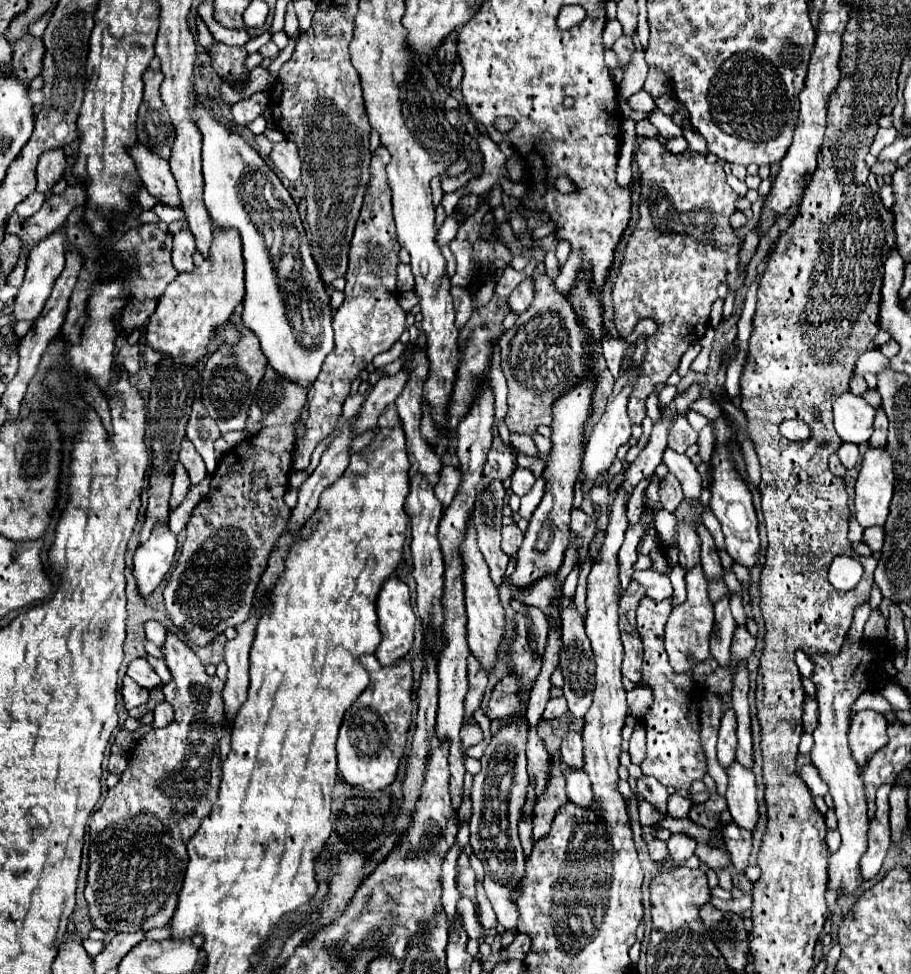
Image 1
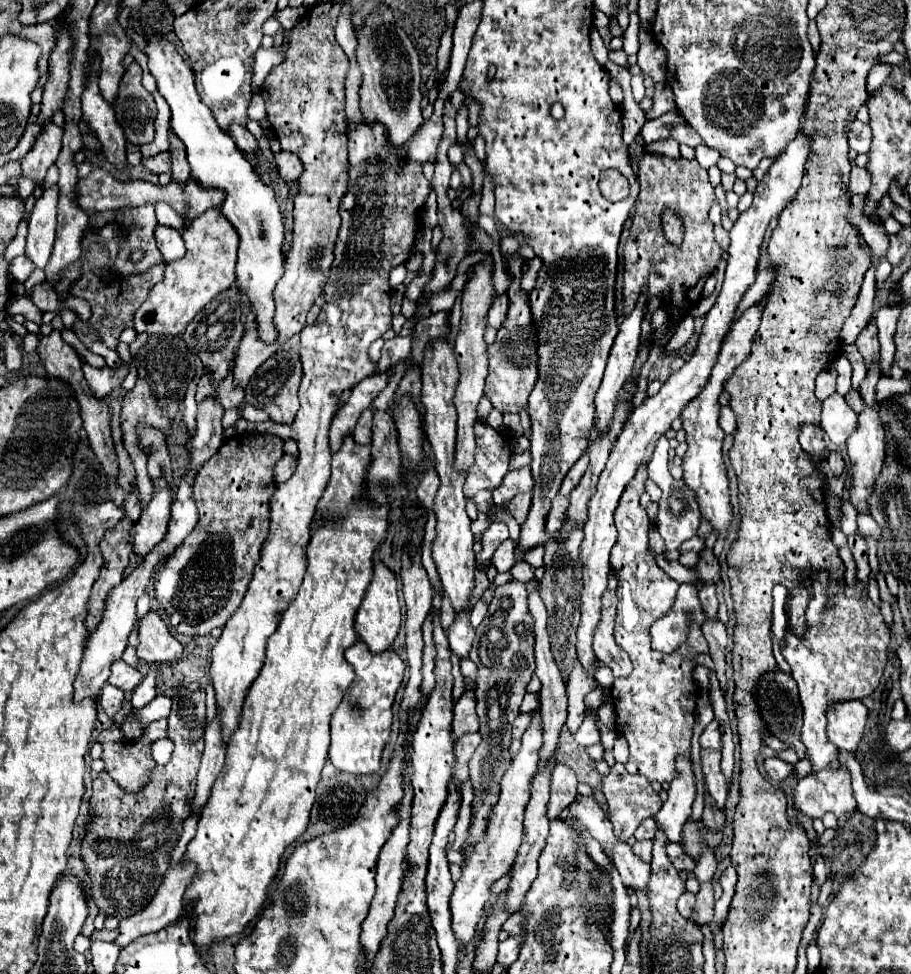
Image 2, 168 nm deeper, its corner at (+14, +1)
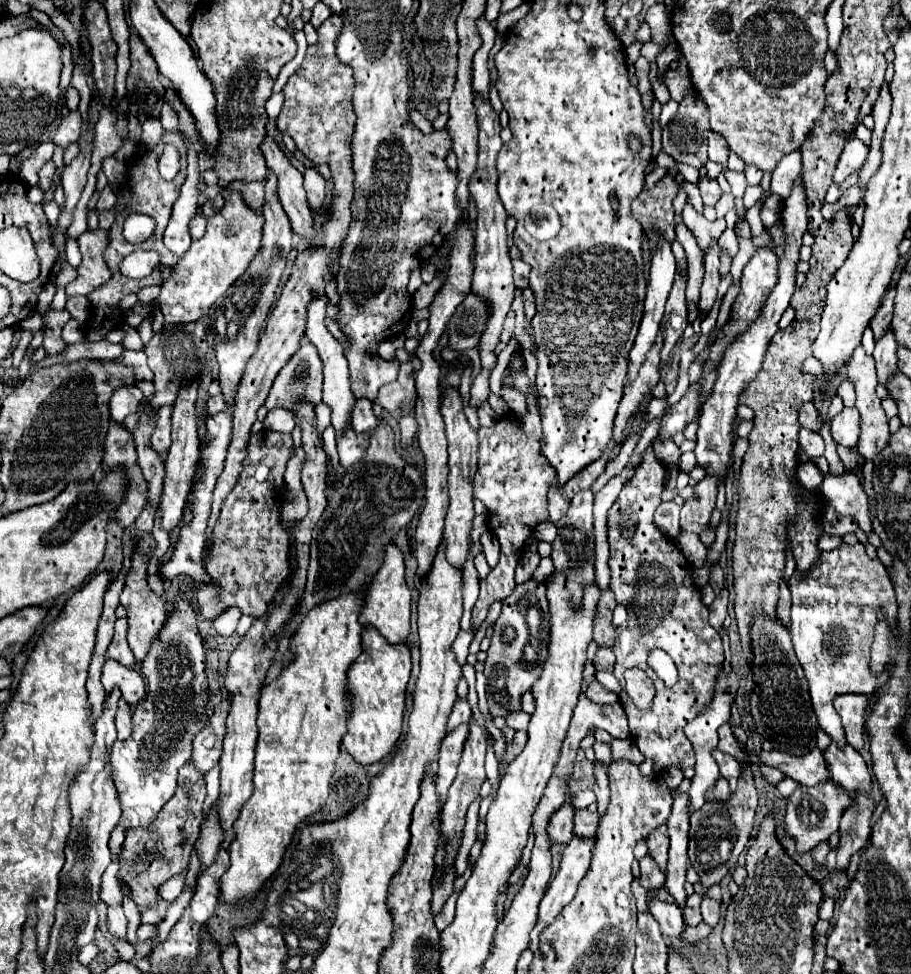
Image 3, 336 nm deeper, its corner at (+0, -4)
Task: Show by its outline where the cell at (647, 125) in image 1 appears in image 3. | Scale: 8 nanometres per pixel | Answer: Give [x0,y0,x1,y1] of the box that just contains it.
[663,91,709,167]

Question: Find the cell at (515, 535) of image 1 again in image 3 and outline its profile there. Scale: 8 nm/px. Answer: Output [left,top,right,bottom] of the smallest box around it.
[473,371,559,629]

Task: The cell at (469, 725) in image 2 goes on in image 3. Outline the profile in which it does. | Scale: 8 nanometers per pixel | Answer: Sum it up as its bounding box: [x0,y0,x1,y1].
[437,725,467,805]

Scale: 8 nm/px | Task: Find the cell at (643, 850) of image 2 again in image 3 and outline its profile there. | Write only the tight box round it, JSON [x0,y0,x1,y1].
[639,855,665,891]

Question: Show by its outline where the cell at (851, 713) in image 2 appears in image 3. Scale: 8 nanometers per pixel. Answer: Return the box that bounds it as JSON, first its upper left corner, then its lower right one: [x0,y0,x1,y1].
[835,695,867,751]

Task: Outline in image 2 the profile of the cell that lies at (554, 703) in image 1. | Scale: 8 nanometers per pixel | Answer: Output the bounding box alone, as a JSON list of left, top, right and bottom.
[513,712,533,738]

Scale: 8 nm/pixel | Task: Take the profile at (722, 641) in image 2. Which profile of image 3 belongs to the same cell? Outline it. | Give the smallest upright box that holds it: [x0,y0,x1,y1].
[709,589,727,629]

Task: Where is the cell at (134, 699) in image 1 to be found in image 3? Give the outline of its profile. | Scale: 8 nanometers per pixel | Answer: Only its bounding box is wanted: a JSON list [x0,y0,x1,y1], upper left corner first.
[115,699,131,739]

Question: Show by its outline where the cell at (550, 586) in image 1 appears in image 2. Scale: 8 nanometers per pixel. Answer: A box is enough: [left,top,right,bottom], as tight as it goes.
[509,560,535,584]

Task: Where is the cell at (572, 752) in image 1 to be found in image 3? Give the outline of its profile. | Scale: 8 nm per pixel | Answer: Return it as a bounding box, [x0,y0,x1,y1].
[547,799,575,845]

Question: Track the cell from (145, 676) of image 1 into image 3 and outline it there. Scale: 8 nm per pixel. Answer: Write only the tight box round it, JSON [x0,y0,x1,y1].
[101,659,145,705]

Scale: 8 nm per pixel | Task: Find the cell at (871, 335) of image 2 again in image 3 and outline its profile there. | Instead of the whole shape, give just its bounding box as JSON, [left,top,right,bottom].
[869,287,895,339]

